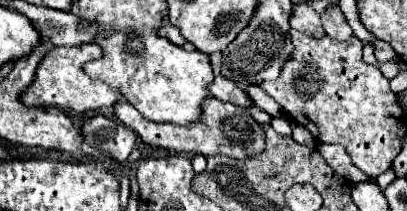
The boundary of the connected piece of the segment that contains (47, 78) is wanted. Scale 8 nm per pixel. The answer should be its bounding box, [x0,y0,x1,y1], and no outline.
[31,44,121,112]

